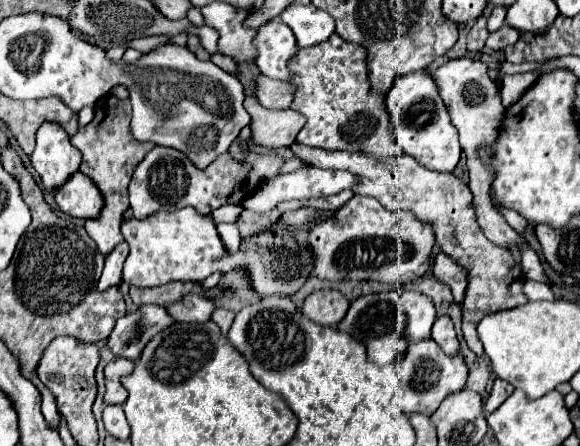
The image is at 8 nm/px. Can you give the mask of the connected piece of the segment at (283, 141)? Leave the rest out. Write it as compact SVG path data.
M246 96L244 108L252 116L252 144L262 148L282 148L292 146L300 128L304 126L304 116L296 110L268 110L260 108L260 102L254 96Z

